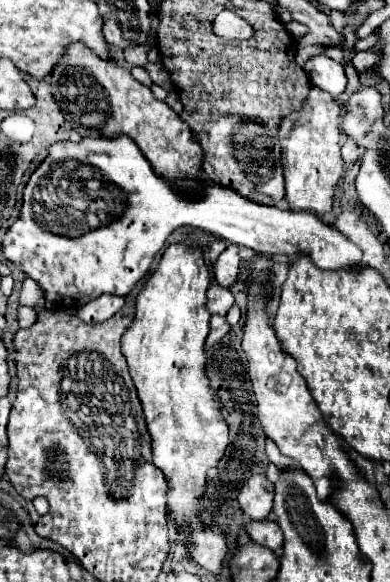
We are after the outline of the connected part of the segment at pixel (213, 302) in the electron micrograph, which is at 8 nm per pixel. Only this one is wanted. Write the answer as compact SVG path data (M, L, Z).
M210 285L208 287L208 301L206 301L206 309L210 311L210 315L220 315L226 317L228 309L234 305L234 297L230 293L230 289L222 287L222 285Z

